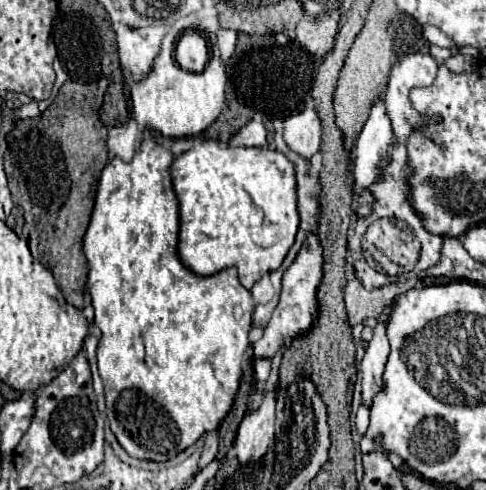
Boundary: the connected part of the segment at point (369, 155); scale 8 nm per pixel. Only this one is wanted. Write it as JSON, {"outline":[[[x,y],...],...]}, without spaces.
{"outline":[[[380,96],[372,108],[370,108],[370,116],[358,136],[358,142],[356,142],[356,160],[354,160],[354,212],[358,216],[366,216],[370,214],[370,206],[372,206],[372,196],[370,192],[366,190],[366,186],[370,182],[374,182],[378,178],[378,166],[382,166],[382,162],[386,162],[386,154],[388,154],[388,148],[392,144],[392,126],[390,126],[390,118],[386,114],[386,106],[384,106],[384,98]]]}

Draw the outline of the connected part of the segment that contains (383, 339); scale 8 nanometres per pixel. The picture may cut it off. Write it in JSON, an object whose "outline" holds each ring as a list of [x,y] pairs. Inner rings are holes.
{"outline":[[[386,304],[382,314],[378,316],[378,322],[374,328],[374,338],[368,342],[366,354],[364,354],[362,364],[360,364],[360,368],[362,368],[362,400],[366,406],[370,406],[372,396],[380,390],[380,384],[382,384],[384,364],[386,364],[386,358],[390,354],[386,324],[388,324],[392,310],[394,310],[394,304]]]}

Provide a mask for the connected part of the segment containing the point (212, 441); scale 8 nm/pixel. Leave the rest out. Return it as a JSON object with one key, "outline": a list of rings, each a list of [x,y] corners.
{"outline":[[[212,430],[204,438],[204,448],[202,448],[202,456],[200,456],[198,468],[204,468],[216,456],[216,452],[218,452],[218,432]]]}

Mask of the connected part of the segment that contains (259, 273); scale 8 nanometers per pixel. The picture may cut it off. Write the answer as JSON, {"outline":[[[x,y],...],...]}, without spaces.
{"outline":[[[204,140],[196,148],[180,154],[172,164],[172,184],[180,202],[180,236],[178,254],[182,262],[200,276],[216,274],[236,266],[240,282],[250,290],[264,274],[280,268],[288,250],[296,240],[300,226],[296,170],[294,164],[278,150],[264,148],[222,148],[212,140]]]}

